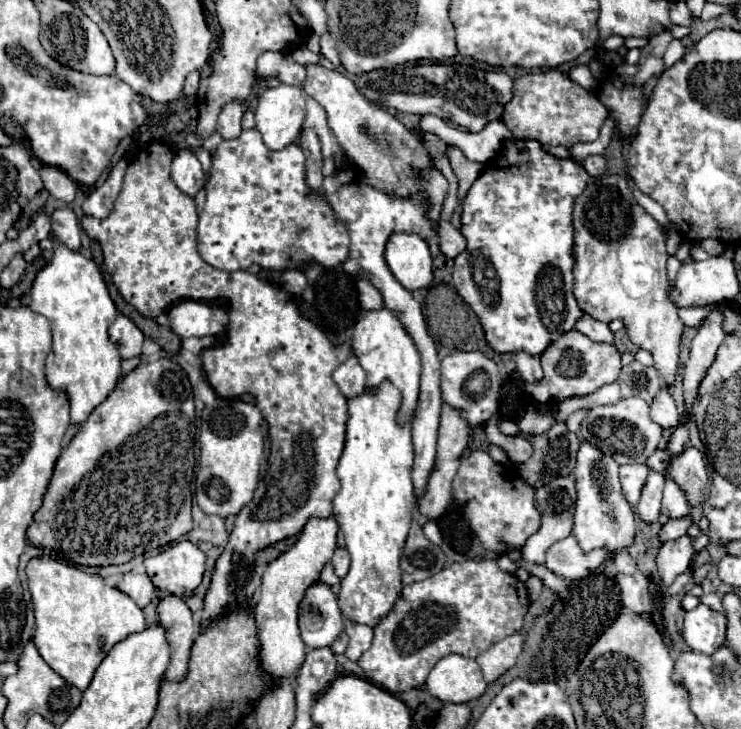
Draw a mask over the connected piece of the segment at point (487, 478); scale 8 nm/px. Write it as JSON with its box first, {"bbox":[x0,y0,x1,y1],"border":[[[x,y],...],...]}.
{"bbox":[453,450,541,554],"border":[[[471,450],[461,456],[461,466],[453,480],[453,502],[459,506],[463,518],[485,550],[495,554],[521,550],[541,526],[541,512],[535,506],[535,490],[513,468],[505,468],[499,462],[495,468],[495,460],[487,450]]]}

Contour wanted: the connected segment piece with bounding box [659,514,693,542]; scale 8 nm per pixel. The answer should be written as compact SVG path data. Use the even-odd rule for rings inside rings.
M683 516L683 518L675 518L675 520L669 520L667 524L663 524L661 532L659 532L659 538L661 542L667 542L667 540L675 540L675 538L681 538L683 534L687 534L689 526L693 524L693 516Z

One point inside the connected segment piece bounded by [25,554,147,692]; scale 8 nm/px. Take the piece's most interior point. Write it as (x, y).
(78, 617)

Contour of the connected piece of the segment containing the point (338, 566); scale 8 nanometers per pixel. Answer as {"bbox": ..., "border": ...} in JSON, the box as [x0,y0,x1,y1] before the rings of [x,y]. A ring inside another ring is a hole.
{"bbox":[333,548,349,578],"border":[[[337,548],[335,554],[333,554],[333,568],[335,568],[335,574],[339,578],[345,578],[347,572],[349,572],[349,554],[345,548]]]}

